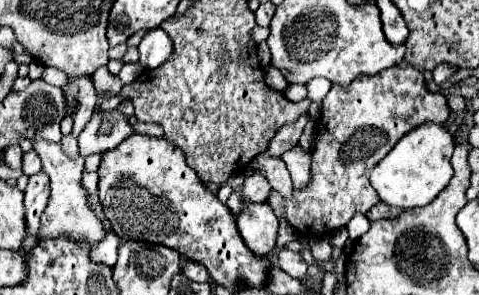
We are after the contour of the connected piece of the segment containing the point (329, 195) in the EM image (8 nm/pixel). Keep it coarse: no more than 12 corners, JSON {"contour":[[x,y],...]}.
{"contour":[[413,66],[333,84],[313,180],[277,216],[305,236],[379,202],[371,170],[415,126],[445,124]]}

